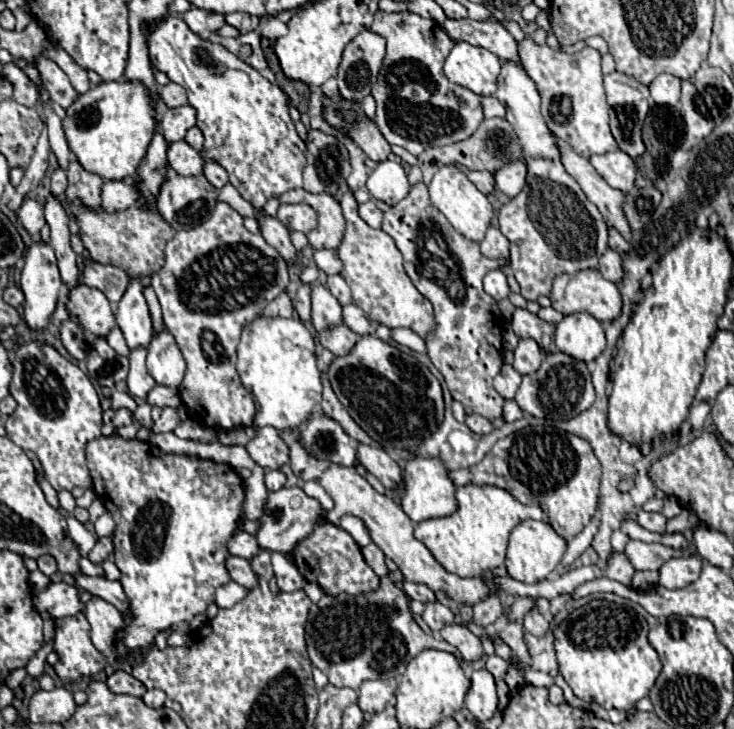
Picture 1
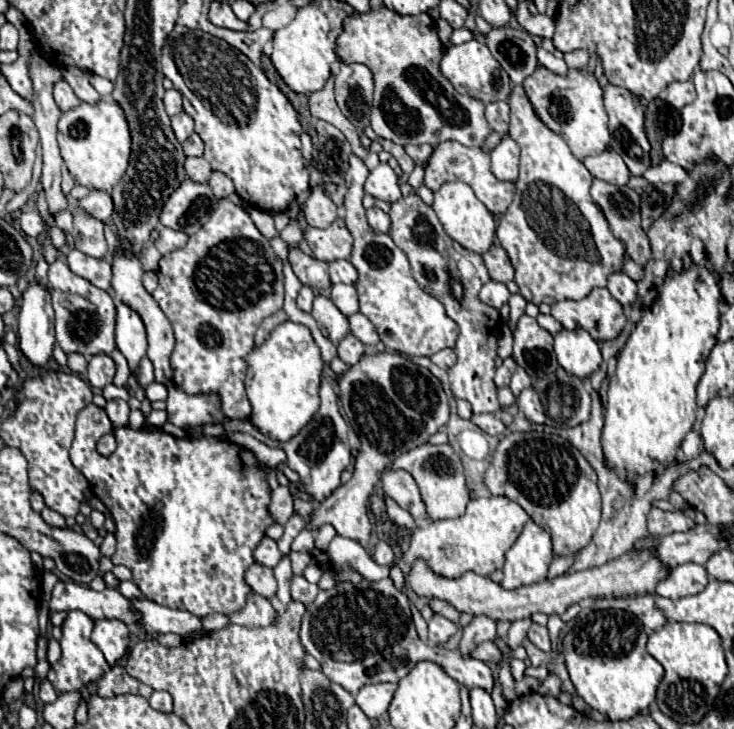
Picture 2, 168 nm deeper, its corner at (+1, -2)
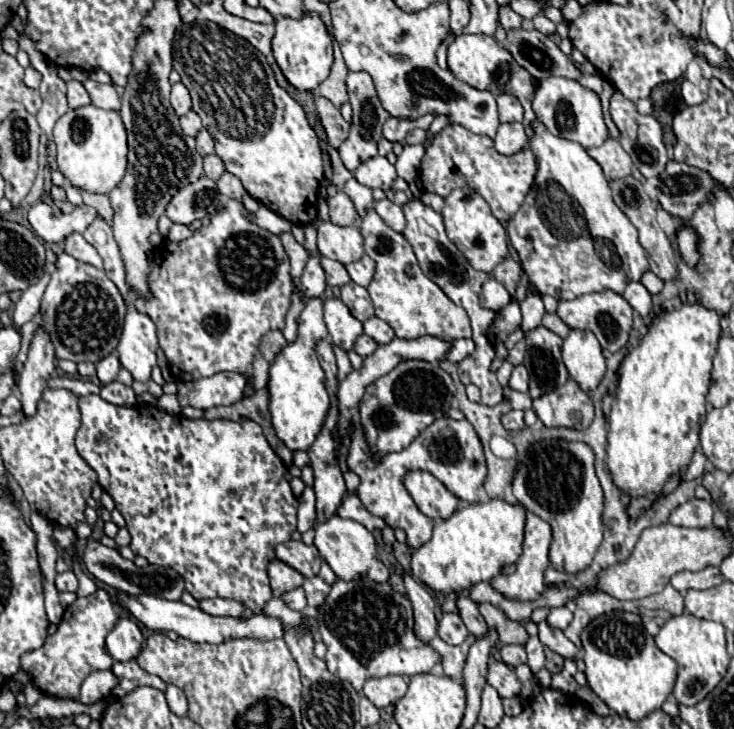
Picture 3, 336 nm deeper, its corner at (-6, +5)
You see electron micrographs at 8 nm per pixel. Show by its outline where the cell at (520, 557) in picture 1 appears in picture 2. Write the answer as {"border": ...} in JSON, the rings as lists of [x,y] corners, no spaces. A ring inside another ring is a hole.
{"border":[[[529,520],[515,544],[505,554],[505,578],[501,586],[511,590],[545,580],[553,556],[549,532]]]}

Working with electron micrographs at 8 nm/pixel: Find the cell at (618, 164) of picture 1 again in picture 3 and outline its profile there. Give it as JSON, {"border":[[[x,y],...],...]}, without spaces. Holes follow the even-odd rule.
{"border":[[[608,137],[600,147],[588,149],[588,155],[602,167],[608,181],[628,177],[632,171],[632,159],[616,139]]]}

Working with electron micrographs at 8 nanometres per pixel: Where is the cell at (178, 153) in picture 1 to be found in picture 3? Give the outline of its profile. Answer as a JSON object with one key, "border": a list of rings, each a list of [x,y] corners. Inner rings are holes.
{"border":[[[206,155],[206,157],[204,157],[204,173],[206,173],[212,181],[216,181],[216,179],[224,173],[224,163],[222,163],[222,159],[220,159],[218,155]]]}

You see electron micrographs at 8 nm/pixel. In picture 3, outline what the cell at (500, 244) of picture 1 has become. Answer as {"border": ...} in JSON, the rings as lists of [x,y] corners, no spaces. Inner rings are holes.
{"border":[[[506,257],[506,259],[494,269],[494,279],[500,281],[500,283],[508,289],[508,293],[512,295],[512,301],[516,301],[516,295],[514,295],[514,293],[516,293],[516,285],[518,285],[520,273],[522,273],[522,269],[520,269],[518,261],[514,261],[512,257]]]}

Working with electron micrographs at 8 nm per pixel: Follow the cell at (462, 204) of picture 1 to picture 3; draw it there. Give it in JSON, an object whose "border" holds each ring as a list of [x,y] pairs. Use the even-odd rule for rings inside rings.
{"border":[[[454,189],[446,197],[446,205],[442,209],[444,225],[448,239],[462,251],[462,255],[468,259],[468,263],[486,275],[492,275],[494,267],[504,261],[508,255],[508,233],[500,225],[500,221],[492,215],[488,203],[472,189]]]}

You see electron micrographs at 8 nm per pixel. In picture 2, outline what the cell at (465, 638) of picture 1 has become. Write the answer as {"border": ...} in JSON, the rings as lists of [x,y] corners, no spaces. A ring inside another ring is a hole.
{"border":[[[485,642],[485,644],[479,644],[479,646],[471,652],[471,656],[477,658],[477,660],[483,660],[483,662],[499,662],[501,652],[499,652],[499,648],[497,648],[493,642]]]}

